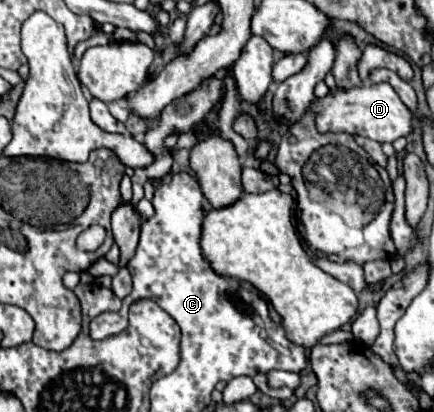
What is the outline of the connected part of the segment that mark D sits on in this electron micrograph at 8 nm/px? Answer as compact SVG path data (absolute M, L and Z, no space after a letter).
M366 82L360 88L336 88L336 92L326 94L324 98L316 98L310 106L310 112L314 114L316 128L320 132L346 132L352 136L376 140L380 144L394 142L396 138L408 136L412 132L410 110L400 102L394 88L386 82Z

